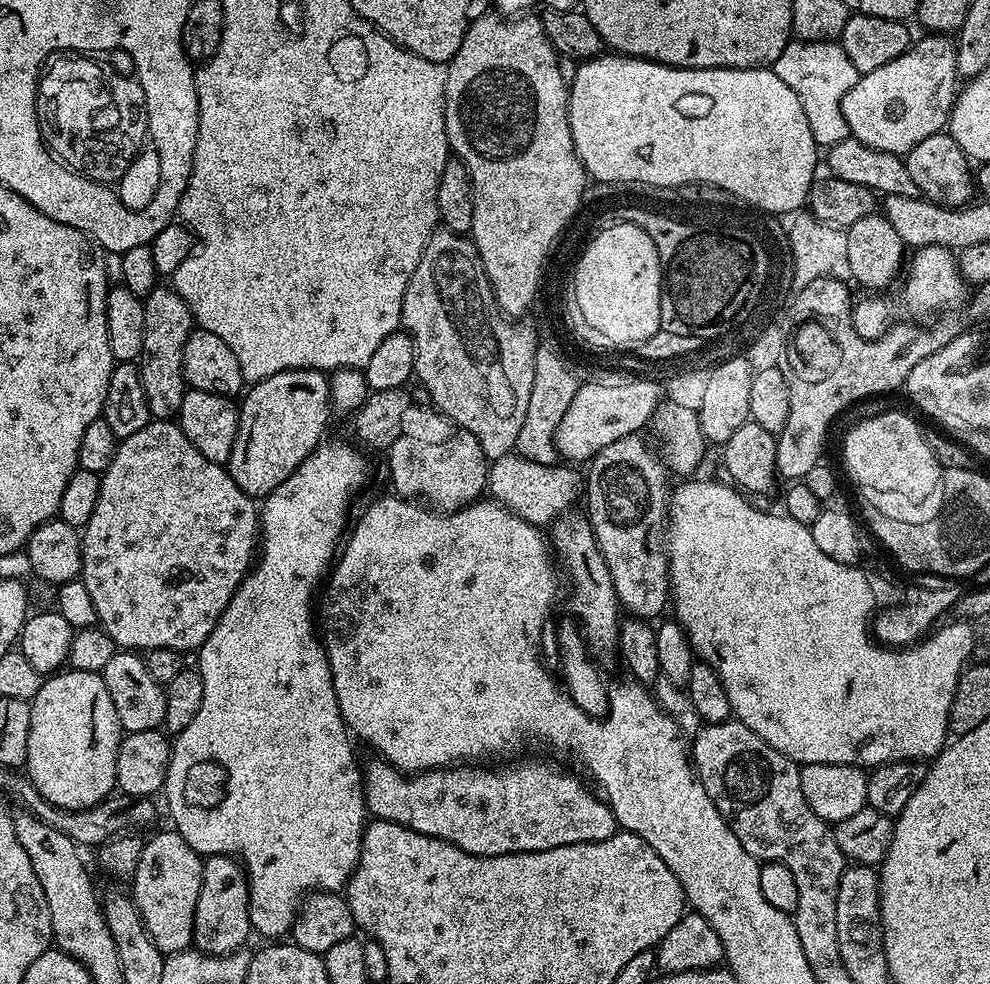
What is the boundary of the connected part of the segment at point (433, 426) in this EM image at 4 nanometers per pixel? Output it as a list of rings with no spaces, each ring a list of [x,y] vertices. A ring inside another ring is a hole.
[[[410,406],[402,414],[398,438],[386,449],[388,472],[399,495],[447,514],[481,499],[488,483],[490,461],[474,434],[459,428],[435,407],[427,407]]]

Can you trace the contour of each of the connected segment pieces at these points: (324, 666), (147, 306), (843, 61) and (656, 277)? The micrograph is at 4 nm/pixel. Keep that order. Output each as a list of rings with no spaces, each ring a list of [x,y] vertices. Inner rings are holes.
[[[320,443],[315,452],[301,462],[298,470],[294,470],[294,474],[290,474],[290,478],[282,482],[282,486],[263,497],[262,507],[258,512],[258,528],[262,533],[258,540],[258,555],[248,575],[230,598],[226,610],[218,618],[214,630],[210,630],[210,638],[206,638],[206,642],[198,649],[202,706],[198,714],[194,714],[190,726],[175,733],[171,741],[172,753],[162,789],[162,796],[168,799],[168,812],[172,815],[171,827],[201,858],[235,856],[244,865],[248,878],[248,917],[257,933],[268,936],[264,938],[284,938],[291,933],[305,896],[313,892],[339,893],[347,885],[352,871],[360,861],[360,845],[364,843],[364,829],[370,816],[368,804],[364,800],[362,768],[361,765],[356,765],[356,752],[352,749],[354,740],[338,710],[338,698],[334,694],[330,666],[313,620],[314,597],[341,547],[342,537],[349,523],[348,507],[352,504],[352,492],[358,491],[368,480],[368,460],[359,447],[356,449],[348,444],[328,443]]]
[[[157,286],[149,296],[143,297],[146,330],[142,334],[142,350],[138,367],[142,378],[142,390],[146,390],[146,402],[153,417],[172,418],[182,406],[186,391],[182,354],[188,335],[194,331],[192,312],[186,302],[171,287]]]
[[[793,38],[770,67],[794,94],[798,94],[798,102],[802,102],[802,110],[806,110],[806,122],[810,122],[810,134],[814,134],[817,145],[831,146],[849,139],[846,118],[842,118],[842,98],[846,98],[846,90],[853,88],[862,74],[854,62],[846,58],[846,50],[839,42]]]
[[[633,224],[610,226],[595,233],[596,237],[584,248],[580,261],[576,264],[576,273],[570,278],[574,294],[580,300],[582,314],[588,321],[596,324],[597,330],[605,332],[612,340],[640,340],[650,338],[660,327],[660,290],[662,277],[660,260],[650,234]]]

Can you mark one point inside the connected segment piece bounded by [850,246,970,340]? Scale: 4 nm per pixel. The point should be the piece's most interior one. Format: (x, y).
(933, 282)

